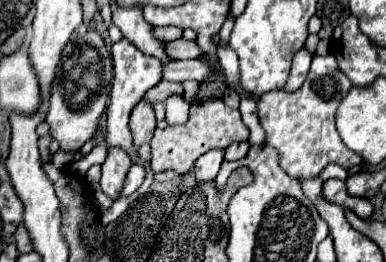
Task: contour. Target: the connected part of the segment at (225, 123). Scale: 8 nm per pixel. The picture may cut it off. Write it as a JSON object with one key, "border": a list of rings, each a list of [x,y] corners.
{"border":[[[207,99],[203,103],[193,103],[189,111],[189,121],[185,125],[173,125],[157,129],[151,139],[151,169],[165,171],[173,169],[175,173],[189,173],[199,155],[209,149],[227,149],[235,141],[247,141],[249,129],[241,121],[239,109],[227,107],[221,99]]]}

